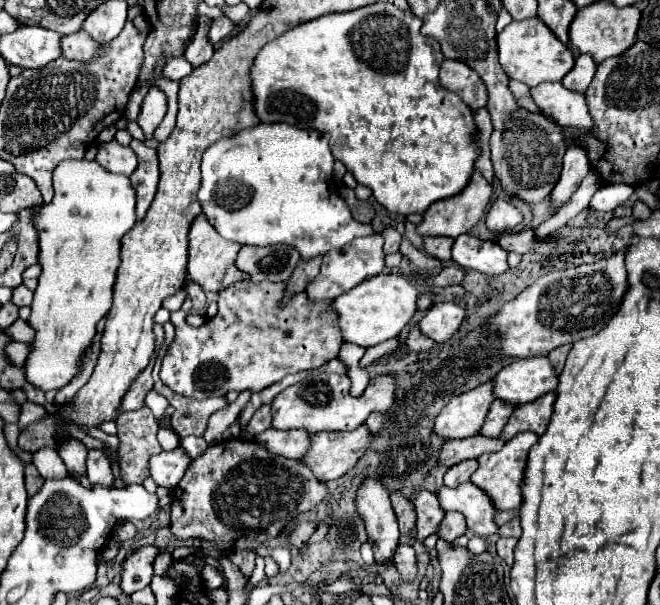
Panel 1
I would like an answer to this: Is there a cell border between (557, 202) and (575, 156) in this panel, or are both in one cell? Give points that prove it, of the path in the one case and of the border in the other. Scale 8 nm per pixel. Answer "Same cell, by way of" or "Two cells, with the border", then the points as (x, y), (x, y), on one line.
Same cell, by way of (566, 169)

